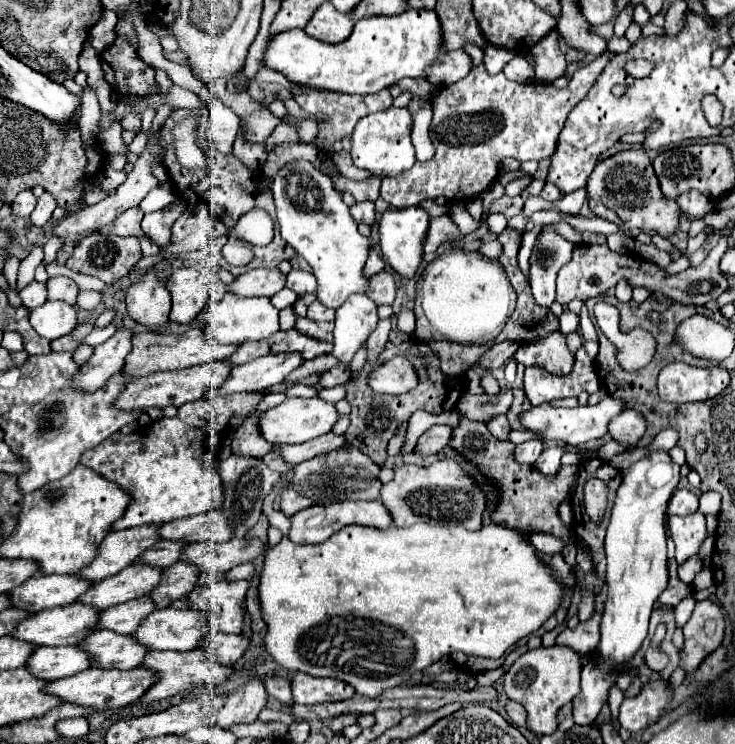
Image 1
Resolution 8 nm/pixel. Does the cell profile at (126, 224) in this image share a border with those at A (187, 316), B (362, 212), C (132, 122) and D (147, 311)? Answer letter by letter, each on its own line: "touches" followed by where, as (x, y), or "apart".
A: apart
B: apart
C: apart
D: apart

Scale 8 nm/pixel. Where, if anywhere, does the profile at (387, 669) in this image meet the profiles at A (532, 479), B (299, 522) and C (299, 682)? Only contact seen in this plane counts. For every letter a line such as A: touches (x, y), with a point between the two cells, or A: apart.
A: touches (511, 527)
B: touches (333, 533)
C: touches (328, 677)

